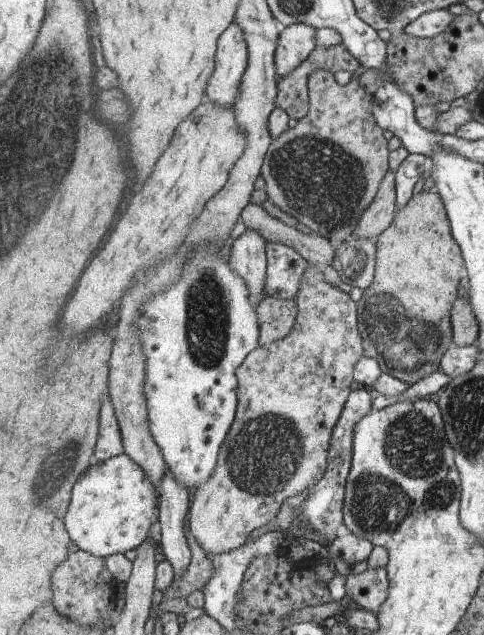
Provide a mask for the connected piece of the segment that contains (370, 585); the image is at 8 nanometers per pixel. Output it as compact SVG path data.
M367 567L360 574L350 572L346 577L345 588L355 606L378 614L383 603L389 599L388 568L371 569Z

